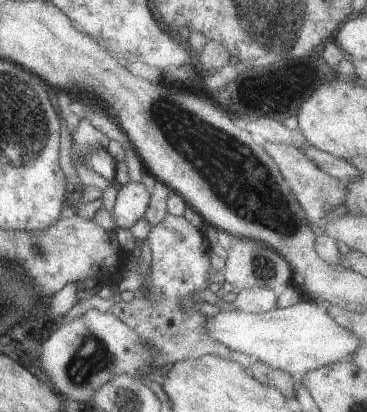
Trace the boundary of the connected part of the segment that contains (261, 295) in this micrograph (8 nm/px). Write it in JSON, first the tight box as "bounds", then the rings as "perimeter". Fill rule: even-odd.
{"bounds":[231,287,279,313],"perimeter":[[[251,287],[248,289],[241,289],[235,291],[235,299],[231,302],[232,307],[236,310],[252,313],[268,313],[274,311],[277,308],[279,292],[266,289],[265,287]]]}

